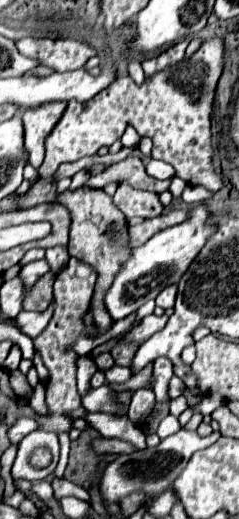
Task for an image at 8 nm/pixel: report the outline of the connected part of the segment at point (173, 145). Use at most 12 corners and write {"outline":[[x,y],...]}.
{"outline":[[223,42],[137,86],[71,100],[39,168],[111,146],[133,124],[191,186],[221,188],[211,104]]}

